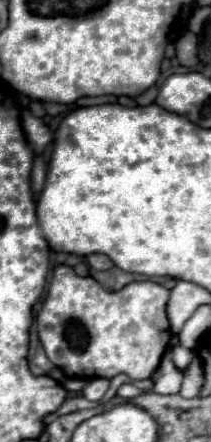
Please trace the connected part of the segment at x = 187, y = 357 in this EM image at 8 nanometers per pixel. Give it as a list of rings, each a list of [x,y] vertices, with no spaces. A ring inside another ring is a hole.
[[[175,345],[175,347],[173,347],[173,361],[175,361],[175,367],[177,367],[181,373],[187,371],[187,367],[189,367],[191,361],[193,361],[193,357],[195,357],[195,353],[193,353],[191,349],[185,349],[185,347],[181,347],[181,345]]]

